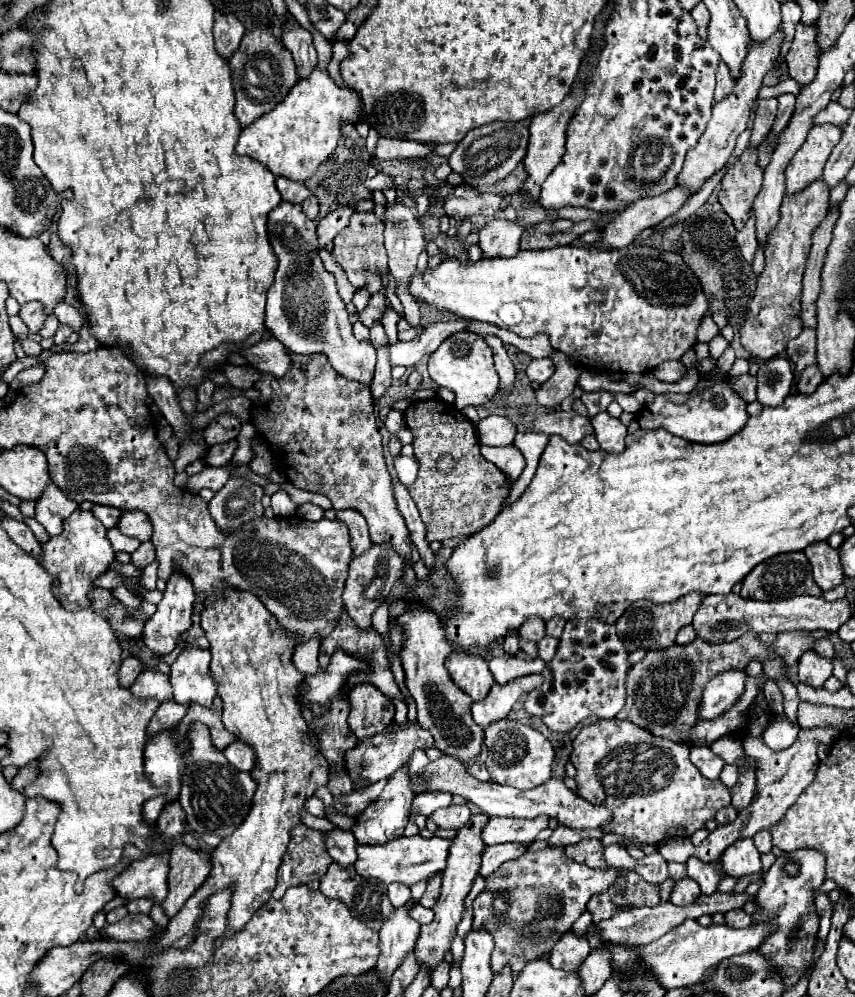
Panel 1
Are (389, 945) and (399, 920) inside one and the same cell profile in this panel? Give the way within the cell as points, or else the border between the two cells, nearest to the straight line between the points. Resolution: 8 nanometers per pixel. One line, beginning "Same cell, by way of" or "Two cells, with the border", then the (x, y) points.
Same cell, by way of (387, 942)

